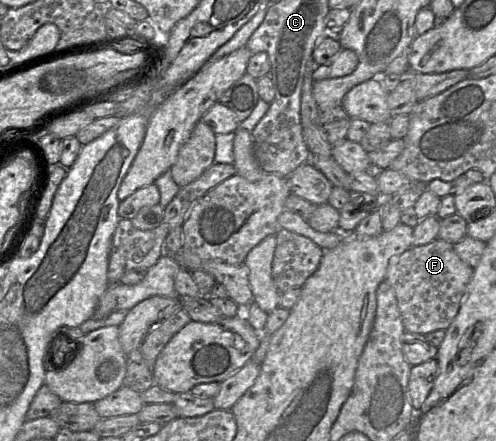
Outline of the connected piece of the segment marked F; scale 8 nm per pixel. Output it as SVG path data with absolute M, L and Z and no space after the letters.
M438 238L426 245L411 247L396 257L385 281L395 291L405 331L427 335L446 330L458 313L473 270L455 253L453 244Z

